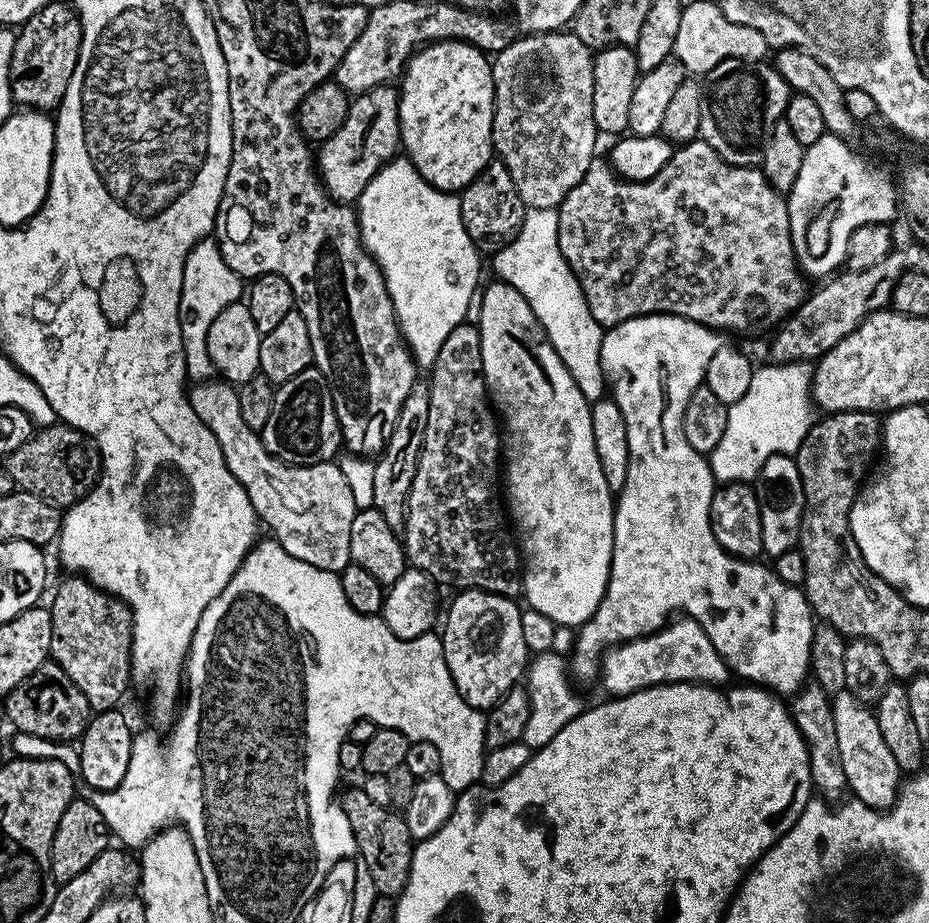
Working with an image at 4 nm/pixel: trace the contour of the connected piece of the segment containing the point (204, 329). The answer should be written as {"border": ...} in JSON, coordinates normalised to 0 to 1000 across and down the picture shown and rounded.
{"border":[[[231,259],[214,260],[202,272],[200,288],[196,297],[196,319],[194,320],[194,356],[196,358],[196,379],[198,380],[198,401],[201,411],[207,414],[227,412],[230,407],[226,379],[224,378],[224,359],[226,349],[243,336],[243,332],[255,328],[260,321],[260,301],[243,288]]]}

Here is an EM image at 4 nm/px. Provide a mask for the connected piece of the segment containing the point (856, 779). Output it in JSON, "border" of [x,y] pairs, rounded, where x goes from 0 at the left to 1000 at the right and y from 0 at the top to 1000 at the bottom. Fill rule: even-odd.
{"border":[[[912,748],[895,755],[895,759],[898,791],[902,795],[902,818],[906,820],[906,834],[911,839],[913,848],[912,857],[932,873],[948,878],[959,876],[969,856],[971,837],[967,826],[962,826],[962,817],[958,817],[958,811],[954,809],[954,804],[949,801],[949,791],[945,791],[942,770],[924,756],[919,756]]]}

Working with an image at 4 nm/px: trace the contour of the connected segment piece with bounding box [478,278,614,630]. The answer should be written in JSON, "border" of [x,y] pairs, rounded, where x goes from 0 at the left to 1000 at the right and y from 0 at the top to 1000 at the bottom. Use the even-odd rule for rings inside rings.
{"border":[[[531,302],[531,308],[523,307],[515,321],[517,327],[517,374],[519,375],[519,401],[521,415],[525,417],[527,437],[533,450],[540,456],[540,524],[545,530],[545,555],[551,558],[555,567],[554,580],[562,599],[562,650],[567,658],[579,661],[579,665],[588,665],[600,676],[607,676],[615,683],[623,681],[644,661],[654,634],[654,623],[659,612],[659,557],[661,554],[661,534],[652,527],[652,514],[648,514],[648,501],[644,501],[644,492],[639,488],[639,466],[635,466],[635,434],[622,423],[618,410],[614,410],[614,401],[601,388],[596,375],[590,369],[586,354],[579,349],[575,336],[571,336],[571,327],[553,314],[553,310],[544,308],[541,303]]]}

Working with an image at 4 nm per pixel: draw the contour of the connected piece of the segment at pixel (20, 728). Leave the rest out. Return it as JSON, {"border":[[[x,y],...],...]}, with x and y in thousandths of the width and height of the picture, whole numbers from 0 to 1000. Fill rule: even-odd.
{"border":[[[48,717],[41,722],[32,735],[15,743],[15,748],[3,755],[2,763],[17,793],[38,797],[43,804],[85,803],[97,779],[97,768],[88,748],[75,739],[73,731],[59,717]]]}

